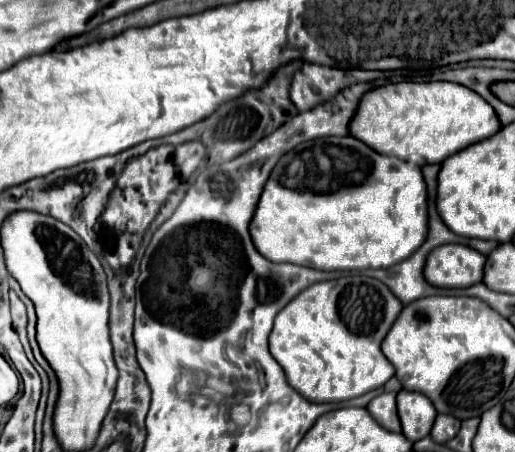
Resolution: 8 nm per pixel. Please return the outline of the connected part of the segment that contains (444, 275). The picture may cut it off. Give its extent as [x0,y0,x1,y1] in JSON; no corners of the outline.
[425,244,485,288]

